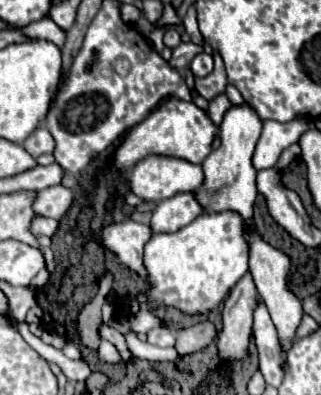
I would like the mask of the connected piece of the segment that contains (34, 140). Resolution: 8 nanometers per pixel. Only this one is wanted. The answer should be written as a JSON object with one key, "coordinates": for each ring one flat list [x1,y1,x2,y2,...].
{"coordinates":[[38,127,24,143,22,147,36,159,44,153,52,153,54,151,54,139,50,135,50,131,46,127]]}

